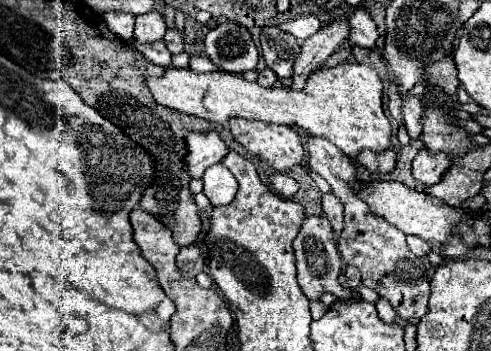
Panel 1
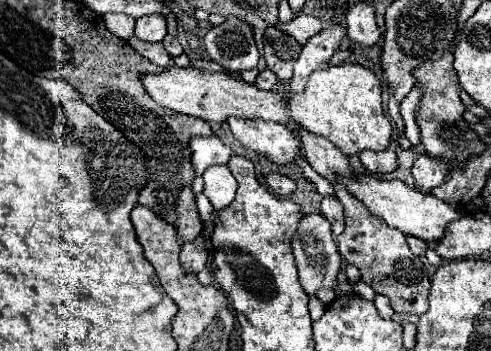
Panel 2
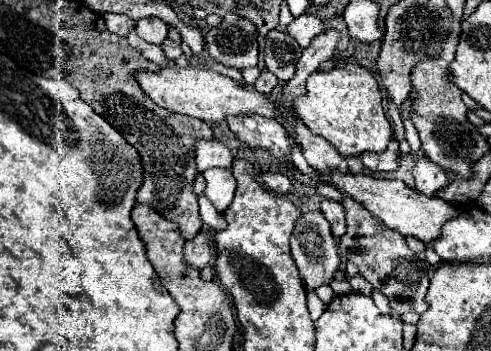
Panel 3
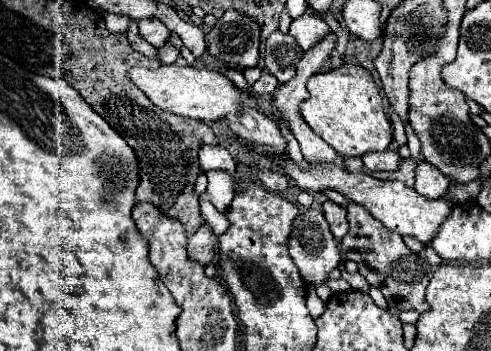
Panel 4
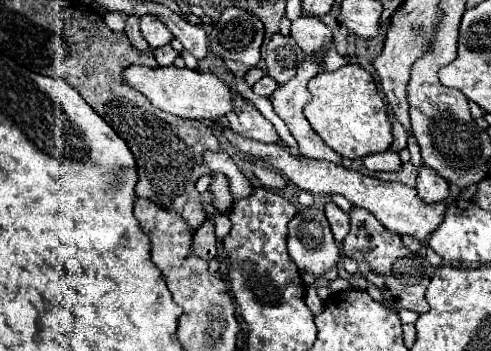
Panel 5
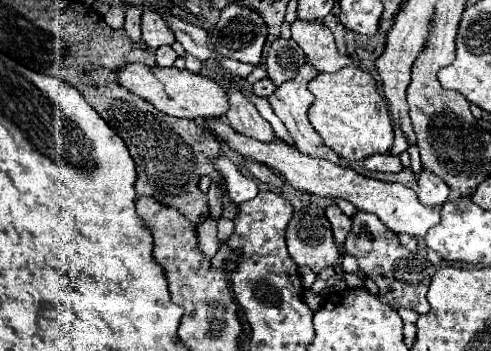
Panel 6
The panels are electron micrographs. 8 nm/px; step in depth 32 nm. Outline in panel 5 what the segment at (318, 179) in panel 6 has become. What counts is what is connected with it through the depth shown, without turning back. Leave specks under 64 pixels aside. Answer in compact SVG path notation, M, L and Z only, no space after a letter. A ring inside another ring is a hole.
M224 130L226 138L230 140L230 144L234 144L238 150L242 150L244 154L268 160L274 168L278 168L292 184L296 184L300 190L312 192L312 194L342 194L344 198L348 198L354 206L362 206L366 208L370 214L374 214L388 230L404 236L414 236L420 242L426 242L432 232L440 226L440 220L444 220L446 214L446 204L444 202L434 202L428 204L424 202L414 188L408 188L402 182L382 182L376 180L372 176L364 176L360 172L354 170L346 170L344 166L336 166L332 162L308 162L306 158L294 158L286 146L274 146L274 144L258 144L256 140L248 140L242 138L238 134L232 134L232 130Z

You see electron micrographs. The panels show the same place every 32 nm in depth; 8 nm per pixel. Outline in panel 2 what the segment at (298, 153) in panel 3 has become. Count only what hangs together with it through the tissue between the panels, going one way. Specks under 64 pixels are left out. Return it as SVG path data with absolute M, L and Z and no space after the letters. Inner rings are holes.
M303 155L296 156L296 163L304 170L306 177L314 182L318 192L323 196L336 196L333 186L322 176L316 173L306 162Z

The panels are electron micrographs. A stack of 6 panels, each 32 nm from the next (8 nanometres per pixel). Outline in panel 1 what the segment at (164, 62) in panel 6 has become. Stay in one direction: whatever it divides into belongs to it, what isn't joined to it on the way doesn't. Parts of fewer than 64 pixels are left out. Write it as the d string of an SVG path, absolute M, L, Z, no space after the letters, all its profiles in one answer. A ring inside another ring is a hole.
M168 28L166 36L164 36L164 42L166 42L166 46L172 54L184 52L184 34L178 28Z

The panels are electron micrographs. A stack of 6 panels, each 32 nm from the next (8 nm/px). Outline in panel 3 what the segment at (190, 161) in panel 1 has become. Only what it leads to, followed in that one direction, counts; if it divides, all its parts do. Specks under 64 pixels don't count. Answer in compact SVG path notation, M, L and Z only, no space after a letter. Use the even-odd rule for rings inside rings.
M212 138L212 140L196 140L194 142L194 150L196 150L196 168L202 174L208 168L214 166L224 166L230 168L232 164L232 154L230 148L224 146L220 140Z

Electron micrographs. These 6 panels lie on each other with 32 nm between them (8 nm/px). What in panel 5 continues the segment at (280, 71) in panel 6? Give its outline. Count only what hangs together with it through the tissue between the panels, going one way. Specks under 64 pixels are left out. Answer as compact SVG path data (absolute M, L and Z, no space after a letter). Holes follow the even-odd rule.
M280 32L272 34L266 46L266 70L278 84L284 84L296 76L296 68L304 56L306 54L292 36L282 36Z

